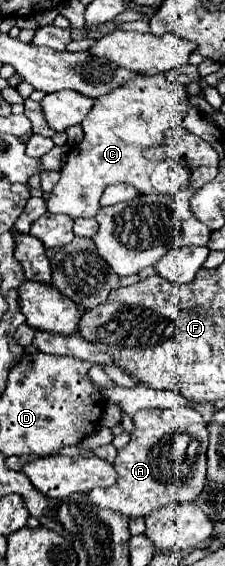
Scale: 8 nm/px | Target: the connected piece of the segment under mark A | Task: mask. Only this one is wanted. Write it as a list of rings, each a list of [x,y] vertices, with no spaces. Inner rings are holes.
[[[173,406],[163,410],[159,408],[139,410],[133,416],[131,440],[125,448],[117,452],[117,460],[113,462],[119,474],[117,482],[109,488],[93,488],[89,492],[89,500],[95,506],[121,512],[127,518],[147,516],[155,508],[167,506],[173,500],[193,500],[203,490],[203,484],[205,484],[207,440],[209,440],[209,432],[201,414],[189,406]],[[179,434],[189,436],[191,442],[185,450],[183,460],[175,464],[171,460],[171,450]],[[163,458],[167,458],[167,464],[163,464]]]

